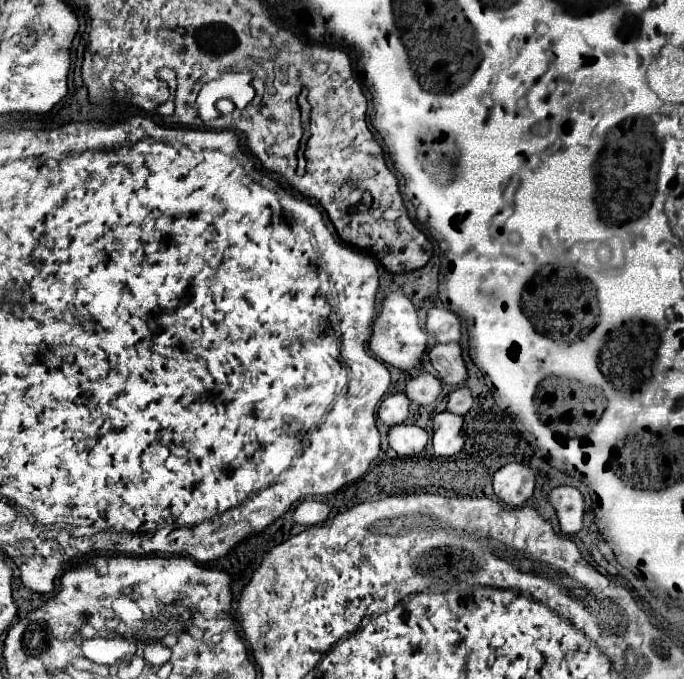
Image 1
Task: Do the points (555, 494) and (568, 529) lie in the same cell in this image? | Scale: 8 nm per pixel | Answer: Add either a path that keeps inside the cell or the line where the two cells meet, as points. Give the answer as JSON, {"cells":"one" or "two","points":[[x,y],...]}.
{"cells":"one","points":[[561,512]]}

